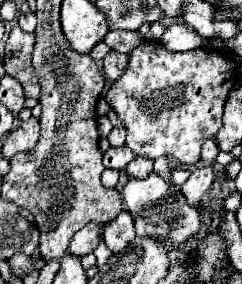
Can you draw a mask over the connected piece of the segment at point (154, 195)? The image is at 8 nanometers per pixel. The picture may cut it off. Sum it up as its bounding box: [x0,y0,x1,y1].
[123,174,201,250]

